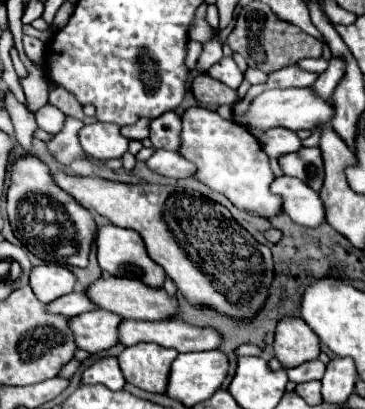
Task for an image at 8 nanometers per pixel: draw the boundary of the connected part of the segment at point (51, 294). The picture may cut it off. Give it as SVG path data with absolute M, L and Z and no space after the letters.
M42 264L30 270L30 286L44 304L70 294L76 288L74 274L62 264Z

